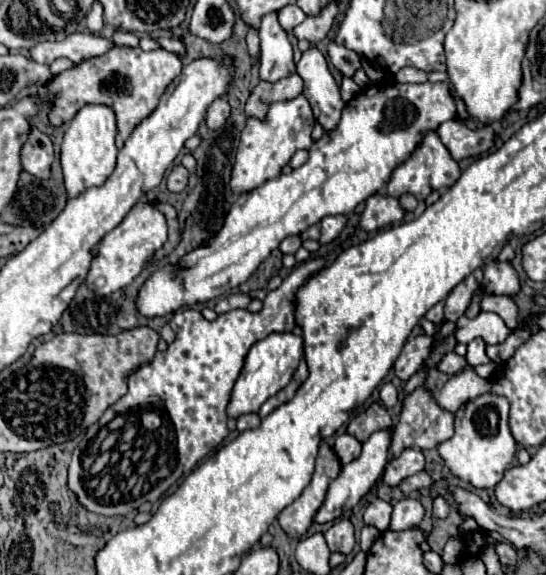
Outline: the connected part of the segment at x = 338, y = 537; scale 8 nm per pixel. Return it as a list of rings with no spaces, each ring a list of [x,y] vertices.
[[[347,518],[337,520],[337,522],[325,532],[325,540],[327,540],[331,552],[351,554],[351,550],[353,550],[353,546],[355,546],[353,524],[351,524]]]

